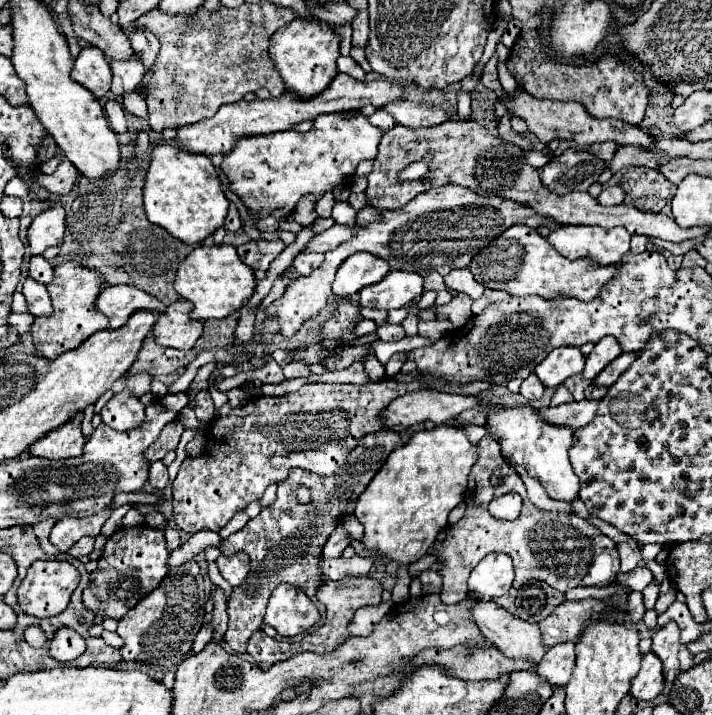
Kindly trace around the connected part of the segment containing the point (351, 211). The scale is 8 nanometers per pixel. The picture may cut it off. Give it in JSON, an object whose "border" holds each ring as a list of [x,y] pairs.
{"border":[[[335,202],[331,218],[337,224],[343,224],[343,226],[355,226],[355,222],[357,222],[357,210],[349,202]]]}

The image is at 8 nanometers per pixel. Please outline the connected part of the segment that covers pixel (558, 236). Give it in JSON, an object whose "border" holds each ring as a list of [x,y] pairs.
{"border":[[[561,226],[561,230],[551,232],[549,242],[557,248],[559,254],[563,254],[569,260],[589,258],[593,264],[611,266],[611,264],[621,264],[623,262],[623,256],[629,252],[631,234],[627,230],[621,230],[621,228],[601,230],[597,226]]]}

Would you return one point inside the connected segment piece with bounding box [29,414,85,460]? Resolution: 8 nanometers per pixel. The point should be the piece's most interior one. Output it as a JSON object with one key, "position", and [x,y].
{"position":[68,442]}

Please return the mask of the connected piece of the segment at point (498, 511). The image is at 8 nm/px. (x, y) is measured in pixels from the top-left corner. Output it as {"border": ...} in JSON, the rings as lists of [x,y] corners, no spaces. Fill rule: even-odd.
{"border":[[[517,494],[499,496],[489,504],[489,512],[495,518],[503,518],[503,520],[515,520],[519,516],[519,510],[521,510],[521,498]]]}

